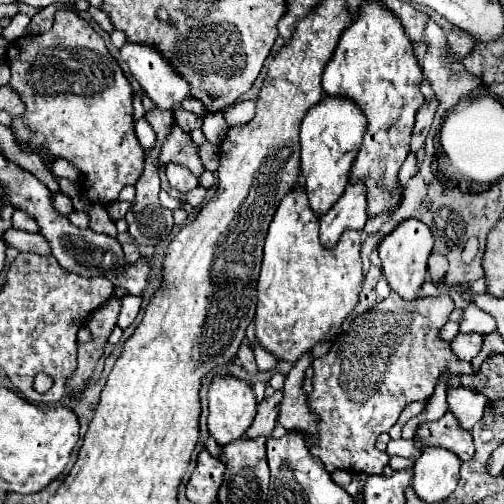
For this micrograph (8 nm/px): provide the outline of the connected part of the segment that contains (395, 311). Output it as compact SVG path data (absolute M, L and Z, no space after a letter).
M391 293L385 301L377 303L371 311L365 311L361 317L357 317L357 319L351 323L349 329L341 331L341 333L337 335L337 339L333 341L333 345L331 345L331 349L329 349L329 353L327 353L325 357L313 359L313 363L311 363L313 373L315 373L313 379L311 379L311 381L313 381L313 391L311 391L311 395L307 395L307 405L309 405L309 409L319 417L319 423L317 423L317 437L305 433L305 435L307 435L305 441L307 441L307 447L309 447L311 455L315 455L317 459L321 459L323 465L325 465L325 469L327 469L329 473L341 469L341 471L349 471L349 473L359 473L359 471L363 471L363 473L367 473L367 475L381 475L381 471L383 471L383 469L387 467L387 463L389 463L389 455L387 455L387 453L381 453L381 451L375 447L375 441L377 441L377 437L379 437L383 431L389 431L389 429L397 423L397 419L399 419L401 411L405 409L405 405L409 405L409 403L413 403L413 401L425 401L425 399L429 399L429 397L433 395L433 391L435 391L435 383L439 381L439 377L441 377L443 373L449 373L449 375L473 375L473 373L475 373L473 367L471 367L471 363L459 361L459 359L451 353L449 343L443 341L443 339L439 339L439 329L449 321L451 311L453 311L453 301L451 301L447 293L441 293L435 297L418 297L413 299L413 301L405 301L405 299L401 299L399 295Z

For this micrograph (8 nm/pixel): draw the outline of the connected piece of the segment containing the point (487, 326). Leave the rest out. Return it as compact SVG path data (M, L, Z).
M473 303L463 311L461 323L459 323L459 333L483 333L489 335L495 331L495 319L475 307Z

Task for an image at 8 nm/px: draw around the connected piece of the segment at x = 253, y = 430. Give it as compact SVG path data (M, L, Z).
M275 391L271 397L263 399L259 403L259 411L257 417L253 421L253 425L247 429L245 437L247 439L257 439L257 437L271 437L271 431L275 427L275 419L279 415L279 403L281 403L283 393Z

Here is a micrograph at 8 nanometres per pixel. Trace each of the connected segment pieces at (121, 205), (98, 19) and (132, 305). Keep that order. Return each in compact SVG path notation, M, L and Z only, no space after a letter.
M115 201L115 203L107 205L107 211L109 211L111 219L113 219L113 221L117 221L117 219L123 219L125 211L129 209L129 205L131 205L129 201Z
M89 7L87 9L87 13L91 15L91 19L103 29L103 31L107 31L107 33L111 33L113 31L113 25L111 25L111 21L109 21L109 17L101 11L101 9L97 9L97 7Z
M127 295L121 299L121 313L119 313L119 319L117 319L117 327L121 329L127 329L137 313L139 313L139 307L141 307L141 297L135 297L135 295Z

